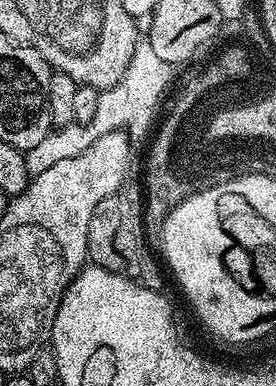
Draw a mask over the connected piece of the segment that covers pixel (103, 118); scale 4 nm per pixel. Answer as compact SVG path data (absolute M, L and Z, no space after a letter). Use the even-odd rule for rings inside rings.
M139 37L124 77L120 77L116 85L107 87L101 92L96 115L92 121L88 124L73 122L61 129L51 130L50 134L44 137L44 141L40 141L40 145L25 152L26 168L30 176L44 173L44 169L56 165L56 161L64 161L68 157L76 157L84 153L84 149L88 149L97 139L104 137L104 133L125 131L131 140L138 141L144 138L154 123L154 114L157 113L158 106L161 103L163 106L162 94L166 95L171 86L170 71L172 71L172 64L163 61L152 50L149 38ZM166 86L168 86L167 89Z

